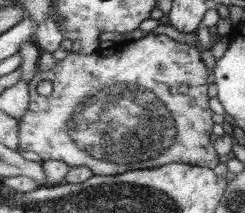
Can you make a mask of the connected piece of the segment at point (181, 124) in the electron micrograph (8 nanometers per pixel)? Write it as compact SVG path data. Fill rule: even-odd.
M145 35L137 41L129 41L129 43L115 43L111 49L101 49L97 47L93 53L89 55L81 55L75 51L67 51L67 55L63 59L59 59L51 69L47 71L37 71L31 81L29 81L29 107L25 111L25 115L17 117L17 131L19 131L19 147L17 151L33 151L37 153L43 161L55 159L55 161L63 161L71 167L89 167L93 171L93 175L125 175L129 171L149 171L149 169L157 169L157 167L165 167L171 163L187 163L187 165L199 165L199 167L215 167L217 161L217 151L215 147L211 147L209 135L211 135L211 107L207 107L207 71L205 71L205 61L201 57L201 53L197 51L197 45L185 45L185 43L175 43L173 39L169 39L167 35ZM41 81L49 81L53 85L53 93L49 97L37 95L35 87Z

